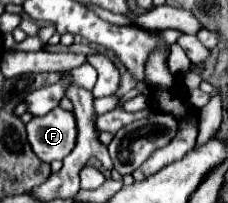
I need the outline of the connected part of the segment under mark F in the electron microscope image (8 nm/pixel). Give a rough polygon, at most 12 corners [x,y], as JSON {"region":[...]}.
{"region":[[60,107],[26,129],[46,163],[64,159],[78,139],[74,113]]}

